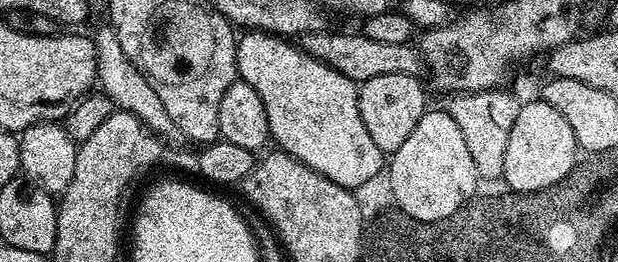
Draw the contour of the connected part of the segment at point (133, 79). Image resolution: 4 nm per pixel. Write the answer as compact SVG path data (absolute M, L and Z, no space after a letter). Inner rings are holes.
M110 25L99 27L93 32L93 38L97 83L103 94L114 101L118 110L133 113L156 135L174 136L176 134L175 126L169 113L165 113L165 105L161 105L161 97L157 97L157 89L153 89L153 85L149 85L149 81L137 69L137 65L133 65L133 61L129 61L129 57L125 57L125 49L121 49L121 41L117 41L115 28Z

